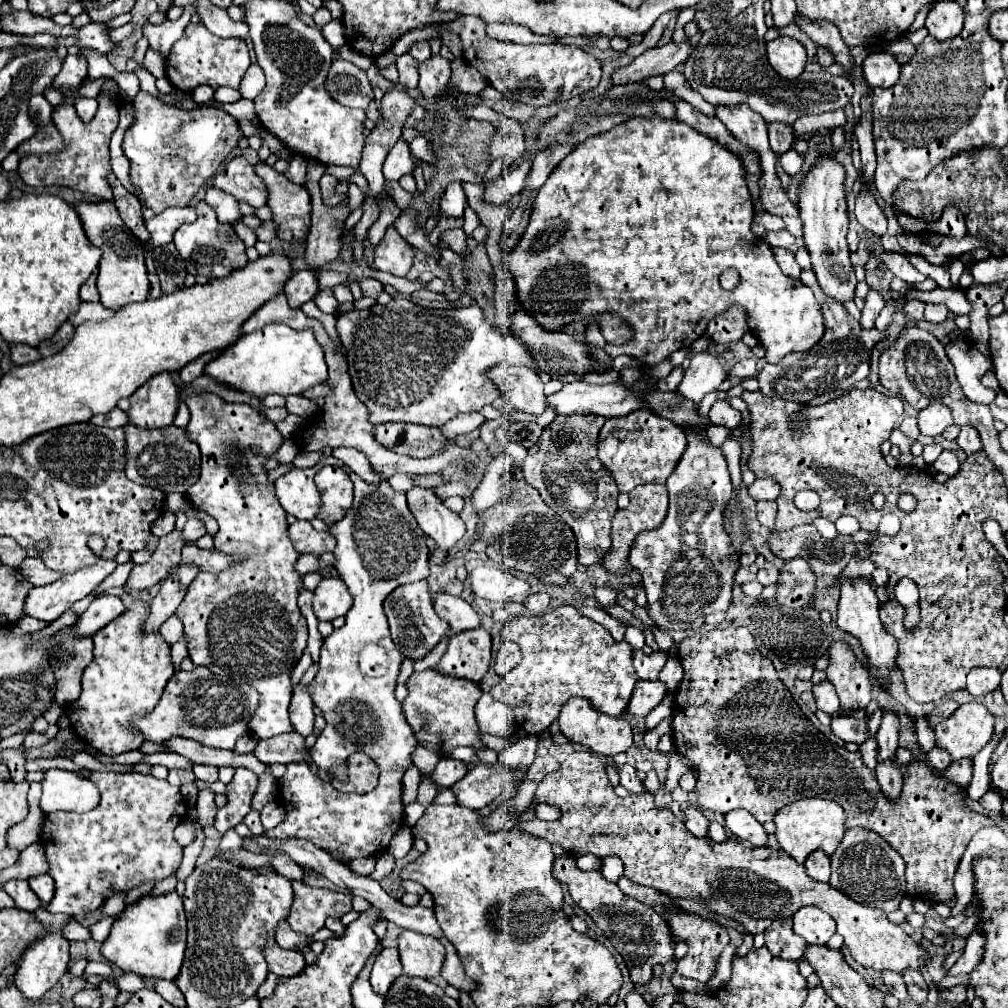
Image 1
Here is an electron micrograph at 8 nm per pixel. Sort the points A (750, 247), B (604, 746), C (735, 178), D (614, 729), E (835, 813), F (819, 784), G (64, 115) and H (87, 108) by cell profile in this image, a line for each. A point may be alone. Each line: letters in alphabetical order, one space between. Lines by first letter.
A C
B D
E
F
G
H

